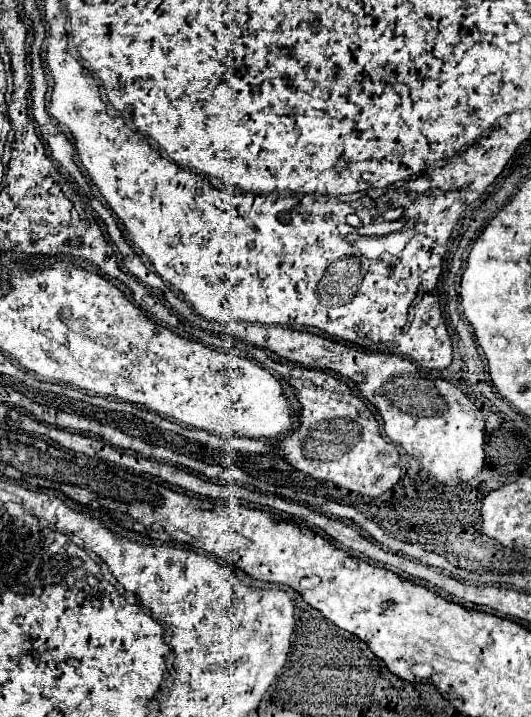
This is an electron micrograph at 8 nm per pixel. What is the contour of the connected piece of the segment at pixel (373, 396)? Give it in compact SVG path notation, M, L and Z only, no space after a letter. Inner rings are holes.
M236 322L226 326L234 332L234 336L250 342L252 346L266 348L280 358L302 366L332 370L354 382L360 394L380 412L384 420L384 434L414 456L414 460L444 486L466 482L486 468L484 416L478 404L452 382L424 378L412 360L396 354L360 352L344 342L282 326L260 326L254 322Z

